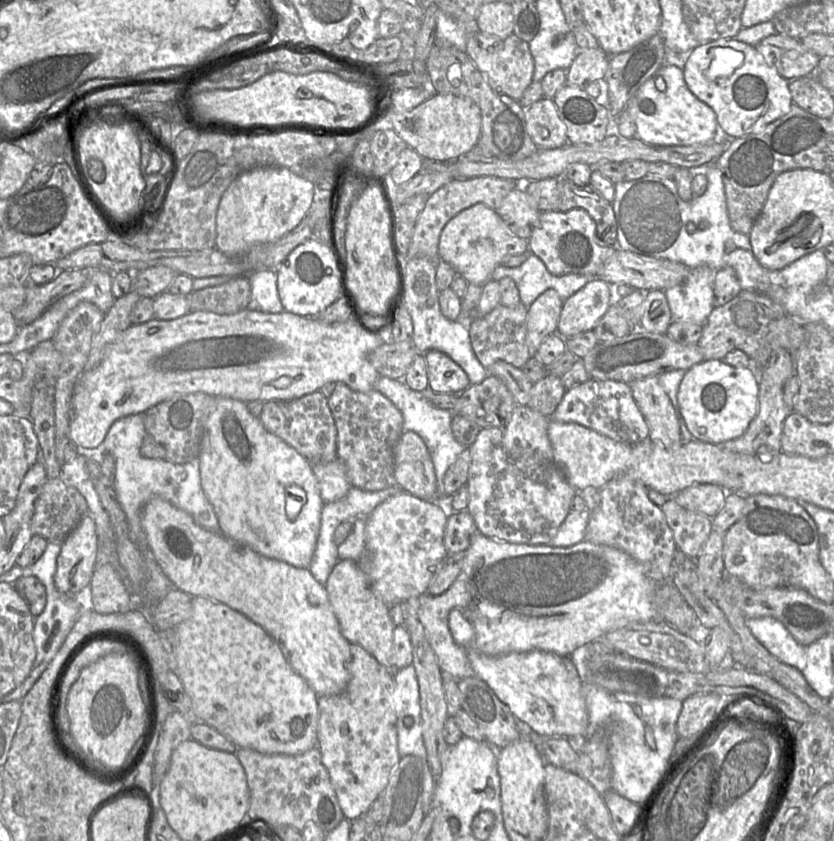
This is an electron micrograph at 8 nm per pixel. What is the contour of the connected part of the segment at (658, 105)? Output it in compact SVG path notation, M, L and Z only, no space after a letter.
M663 65L630 99L628 112L636 124L636 137L655 146L708 144L717 139L717 117L707 104L687 87L683 70Z

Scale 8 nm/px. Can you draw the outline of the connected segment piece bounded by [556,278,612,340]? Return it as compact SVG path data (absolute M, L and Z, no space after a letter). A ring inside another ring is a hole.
M593 278L563 302L557 331L565 340L579 333L594 330L610 307L609 284Z

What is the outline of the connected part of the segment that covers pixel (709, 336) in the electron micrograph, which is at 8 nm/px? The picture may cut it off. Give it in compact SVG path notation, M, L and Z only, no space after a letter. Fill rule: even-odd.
M742 290L726 304L715 306L705 321L702 336L697 343L704 360L722 360L734 349L742 350L753 359L761 340L768 333L769 323L785 315L785 309L768 296L756 291Z

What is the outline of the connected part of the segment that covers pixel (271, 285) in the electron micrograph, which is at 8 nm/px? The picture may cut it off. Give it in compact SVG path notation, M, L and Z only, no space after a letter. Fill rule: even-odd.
M275 269L255 270L246 276L251 285L251 298L247 309L264 313L284 311L278 296Z

